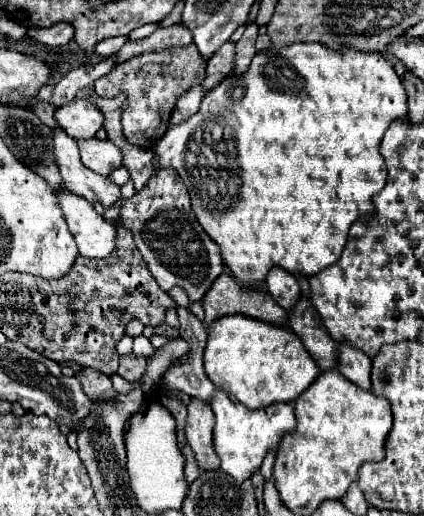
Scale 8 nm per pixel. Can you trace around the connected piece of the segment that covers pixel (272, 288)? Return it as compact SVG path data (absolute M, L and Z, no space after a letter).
M271 269L267 275L267 289L273 295L273 299L277 301L277 305L281 305L287 311L293 311L297 299L301 297L301 289L299 283L293 275L287 275L285 269Z

